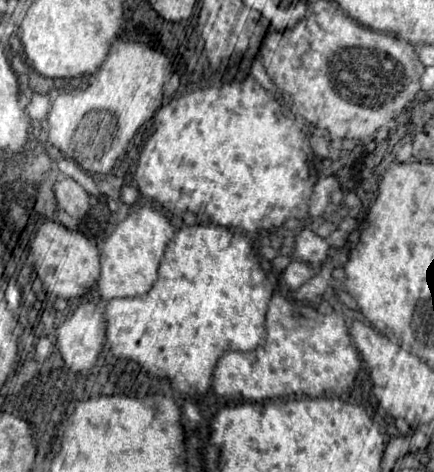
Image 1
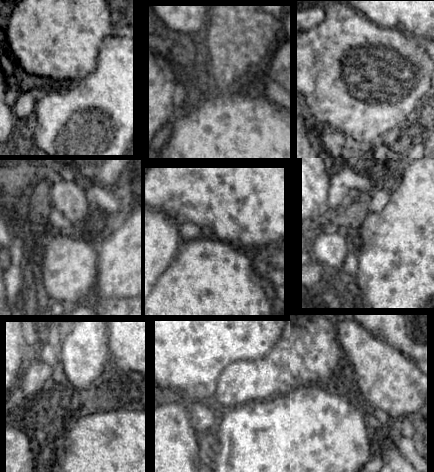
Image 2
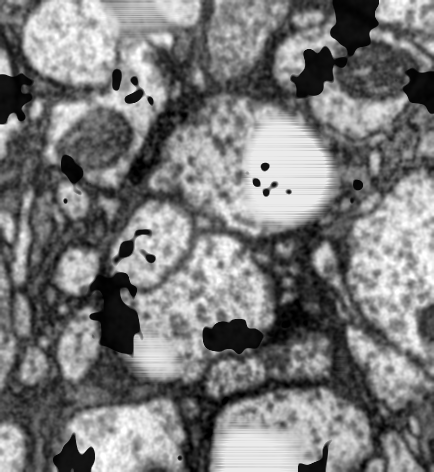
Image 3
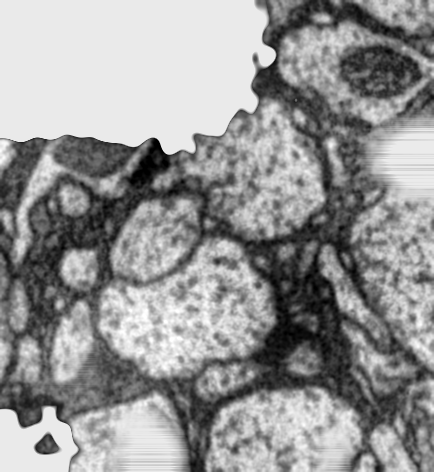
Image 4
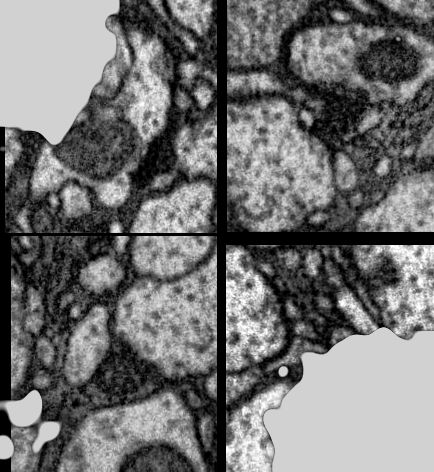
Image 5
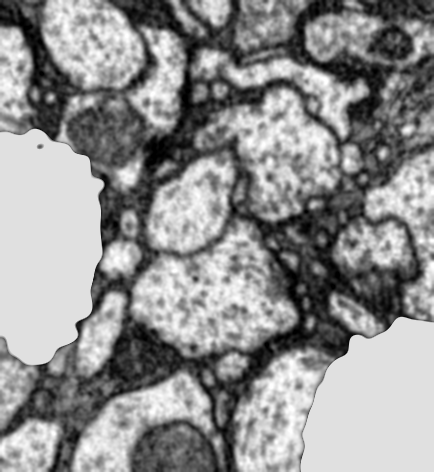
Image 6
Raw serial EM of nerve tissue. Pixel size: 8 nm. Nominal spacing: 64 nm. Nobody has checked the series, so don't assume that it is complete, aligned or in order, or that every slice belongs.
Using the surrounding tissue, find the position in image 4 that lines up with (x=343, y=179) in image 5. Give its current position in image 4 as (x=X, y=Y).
(x=337, y=182)

